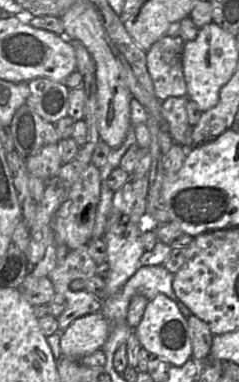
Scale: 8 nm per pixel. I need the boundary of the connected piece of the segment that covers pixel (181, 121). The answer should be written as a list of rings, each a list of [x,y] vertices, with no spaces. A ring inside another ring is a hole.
[[[187,96],[169,97],[162,101],[163,117],[168,124],[168,132],[173,141],[184,148],[192,147],[192,142],[184,142],[187,141],[187,136],[193,128],[188,121],[186,109],[188,101]]]

